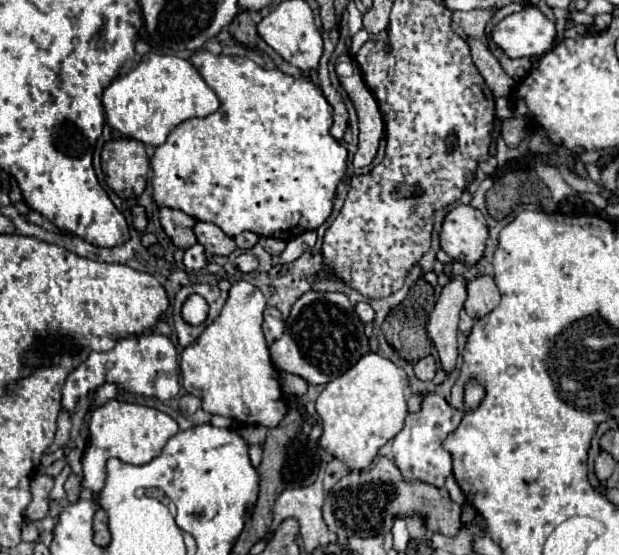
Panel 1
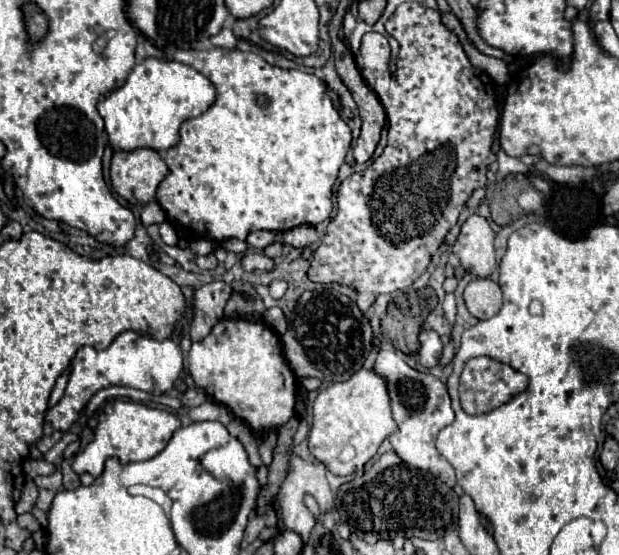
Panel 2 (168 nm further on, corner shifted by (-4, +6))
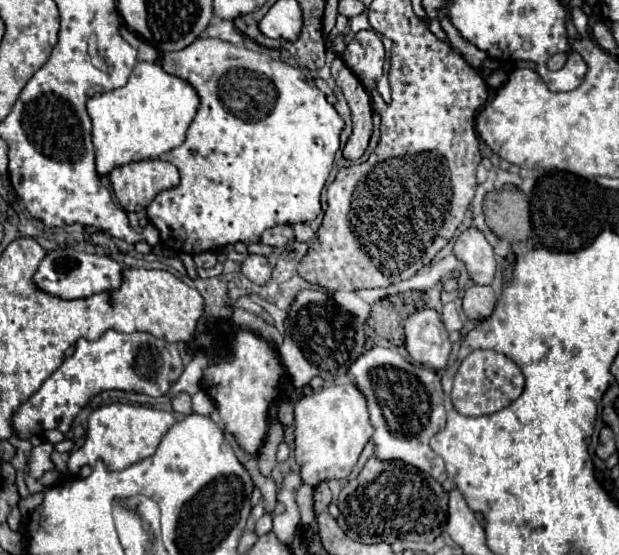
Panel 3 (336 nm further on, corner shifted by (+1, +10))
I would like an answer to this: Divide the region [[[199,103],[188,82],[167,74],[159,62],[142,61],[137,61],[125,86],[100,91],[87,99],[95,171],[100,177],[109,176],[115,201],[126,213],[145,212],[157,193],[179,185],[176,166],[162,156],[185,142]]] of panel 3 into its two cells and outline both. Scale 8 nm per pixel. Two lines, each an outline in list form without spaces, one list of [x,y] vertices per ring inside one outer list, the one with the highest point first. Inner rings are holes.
[[[137,61],[125,86],[100,91],[87,99],[97,175],[109,176],[114,168],[131,162],[162,159],[164,154],[181,146],[199,103],[193,86],[167,74],[159,62]]]
[[[165,159],[131,162],[109,173],[112,193],[126,213],[145,212],[157,193],[179,185],[176,166]]]

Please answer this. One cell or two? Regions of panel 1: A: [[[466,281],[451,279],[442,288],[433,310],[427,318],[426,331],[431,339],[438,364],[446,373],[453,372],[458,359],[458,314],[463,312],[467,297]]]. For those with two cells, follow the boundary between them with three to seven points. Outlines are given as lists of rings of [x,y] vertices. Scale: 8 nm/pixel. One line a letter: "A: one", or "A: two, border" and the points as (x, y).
A: one

